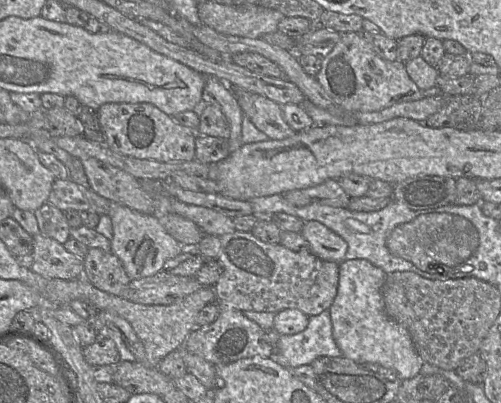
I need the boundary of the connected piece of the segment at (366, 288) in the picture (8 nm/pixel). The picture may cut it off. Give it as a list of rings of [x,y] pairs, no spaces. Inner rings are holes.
[[[365,259],[339,263],[338,292],[329,309],[332,334],[345,358],[356,363],[376,363],[393,370],[401,380],[411,379],[420,373],[424,361],[407,329],[385,312],[382,287],[386,276],[386,272]]]

